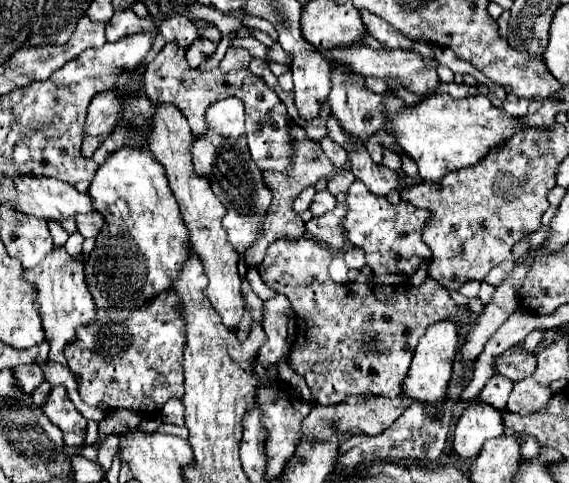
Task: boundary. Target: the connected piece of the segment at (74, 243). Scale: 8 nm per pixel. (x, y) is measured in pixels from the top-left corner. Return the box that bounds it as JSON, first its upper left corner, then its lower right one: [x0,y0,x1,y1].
[65,232,85,256]

